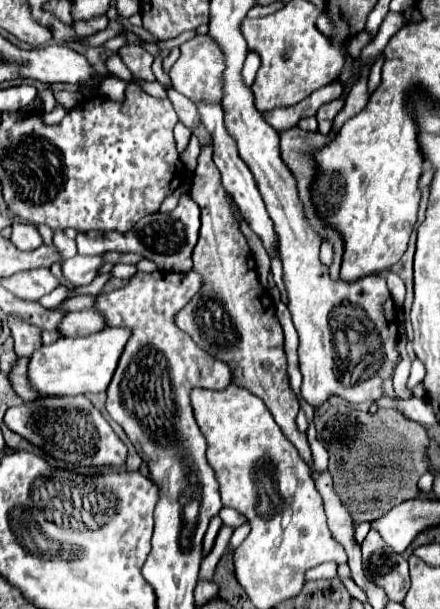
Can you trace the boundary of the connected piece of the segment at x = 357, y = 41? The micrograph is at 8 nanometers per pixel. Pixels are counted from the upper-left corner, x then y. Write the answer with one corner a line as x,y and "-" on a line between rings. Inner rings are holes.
360,33
360,35
350,37
350,41
348,41
348,51
350,51
350,55
352,55
354,59
358,59
362,47
368,45
368,41
370,41
370,35
368,35
368,33

